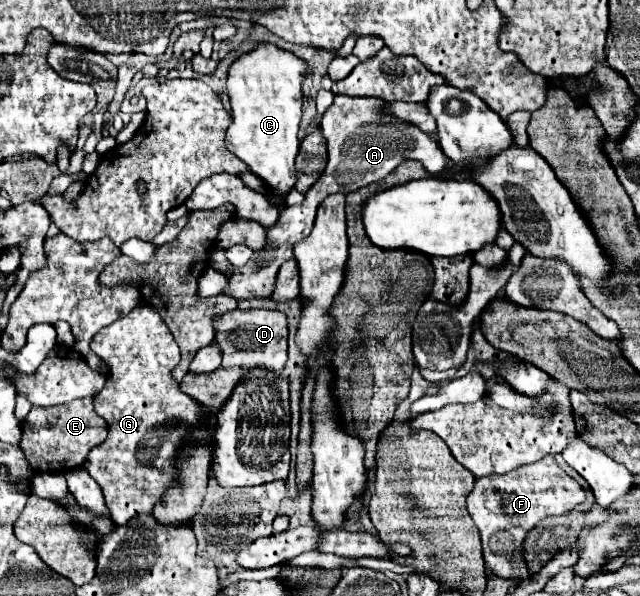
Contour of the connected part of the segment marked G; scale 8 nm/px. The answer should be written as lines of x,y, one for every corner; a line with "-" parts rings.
140,303
128,319
118,319
98,331
90,341
90,349
110,367
104,389
94,397
96,413
108,423
108,439
90,451
84,469
102,487
114,523
126,523
134,515
152,513
162,487
174,475
170,459
174,459
174,451
182,443
182,431
204,409
188,395
182,395
172,379
180,349
152,305

